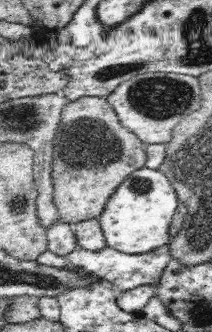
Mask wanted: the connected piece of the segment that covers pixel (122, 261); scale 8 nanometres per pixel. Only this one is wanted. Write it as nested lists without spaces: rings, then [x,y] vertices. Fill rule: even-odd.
[[[167,245],[141,255],[124,254],[111,247],[102,248],[99,252],[93,252],[79,247],[70,253],[69,256],[66,256],[66,260],[73,268],[83,269],[83,271],[97,276],[97,278],[101,279],[107,285],[114,287],[120,292],[131,290],[147,283],[153,283],[153,285],[158,286],[159,280],[164,276],[165,268],[172,261]]]

